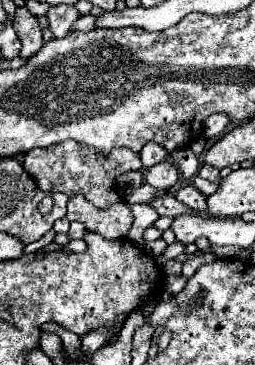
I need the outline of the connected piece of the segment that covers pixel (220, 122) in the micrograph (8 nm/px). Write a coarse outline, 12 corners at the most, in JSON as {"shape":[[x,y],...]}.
{"shape":[[215,113],[205,121],[205,137],[217,137],[229,125],[229,117]]}

